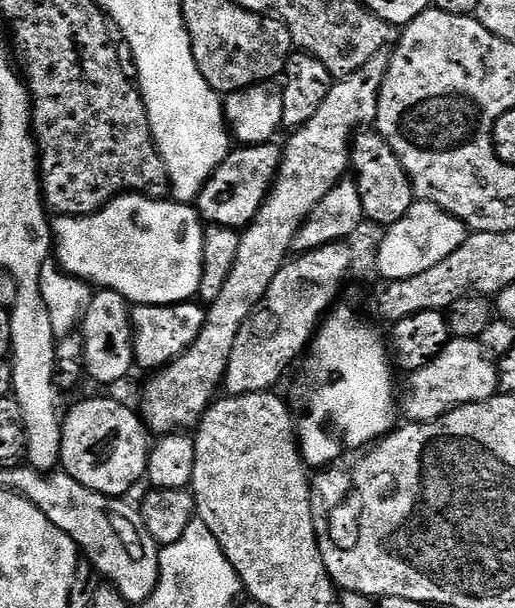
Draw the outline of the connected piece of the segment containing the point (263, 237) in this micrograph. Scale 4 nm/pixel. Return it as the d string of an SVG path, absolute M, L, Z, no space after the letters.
M388 50L375 53L363 69L355 73L338 78L333 84L331 93L327 93L323 105L319 105L315 117L307 121L307 125L298 127L288 136L289 140L283 143L281 153L281 167L277 170L277 179L273 183L273 190L269 192L269 198L259 209L259 213L253 218L253 222L241 231L239 241L239 254L235 257L235 266L231 268L231 274L227 276L219 297L215 297L213 303L208 304L205 313L205 324L195 337L195 341L175 361L171 361L166 367L160 368L152 376L153 379L145 389L145 397L139 406L139 414L148 430L154 436L164 437L174 433L189 433L200 424L201 418L210 403L214 402L219 388L222 386L227 369L227 361L231 361L231 348L235 346L235 337L239 337L239 329L247 317L263 301L267 289L271 289L271 281L275 281L275 273L279 273L282 263L290 258L293 251L293 242L299 233L301 226L307 221L311 209L331 193L331 189L340 179L346 178L351 167L351 140L362 129L368 128L377 118L379 109L379 93L383 85L383 77L387 77L389 68L390 52Z

